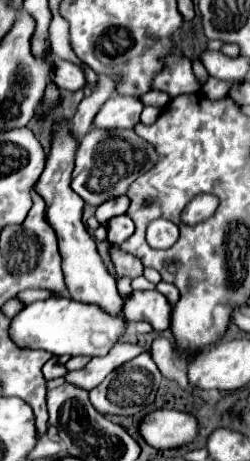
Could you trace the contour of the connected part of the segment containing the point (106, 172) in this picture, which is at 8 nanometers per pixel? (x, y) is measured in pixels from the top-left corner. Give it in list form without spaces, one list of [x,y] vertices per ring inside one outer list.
[[[93,127],[79,143],[71,189],[85,201],[97,207],[105,199],[127,193],[127,187],[159,161],[157,149],[141,139],[133,129],[97,129]]]

